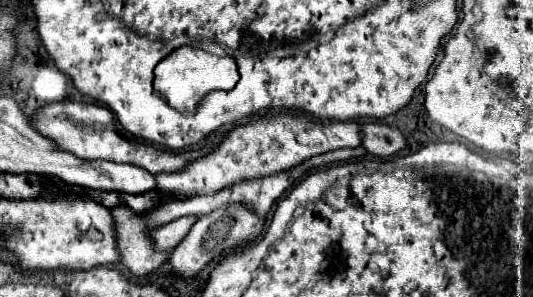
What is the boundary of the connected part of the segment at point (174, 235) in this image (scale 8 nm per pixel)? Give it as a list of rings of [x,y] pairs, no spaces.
[[[180,217],[172,223],[168,223],[166,227],[158,227],[152,231],[154,243],[160,251],[174,251],[174,247],[186,237],[186,233],[190,231],[190,227],[194,225],[194,217]]]

